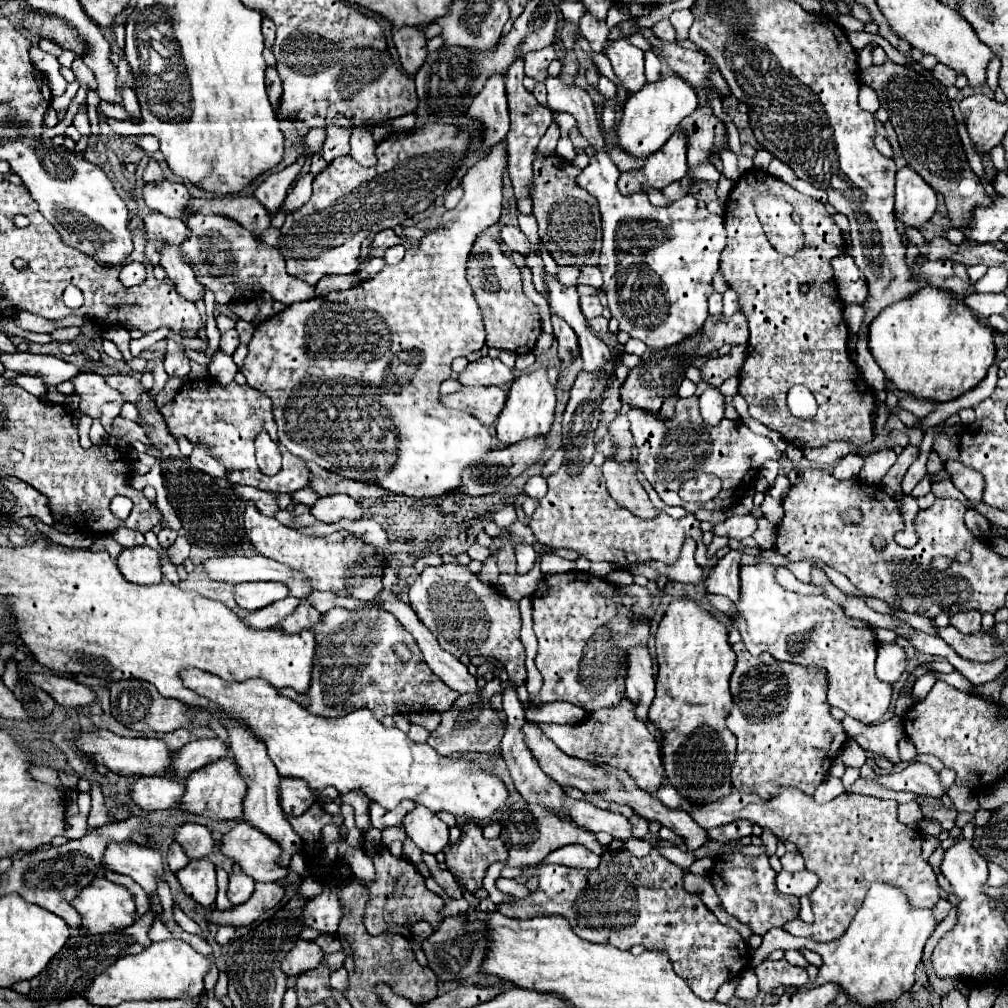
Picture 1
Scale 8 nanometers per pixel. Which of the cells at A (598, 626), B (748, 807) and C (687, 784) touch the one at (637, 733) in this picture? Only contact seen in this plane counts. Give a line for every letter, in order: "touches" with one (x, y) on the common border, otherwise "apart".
A: touches (606, 707)
B: touches (656, 788)
C: touches (662, 762)

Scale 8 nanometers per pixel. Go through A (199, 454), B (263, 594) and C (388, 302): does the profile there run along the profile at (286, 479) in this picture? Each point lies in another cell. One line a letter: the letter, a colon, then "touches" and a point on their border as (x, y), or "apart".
A: touches (214, 456)
B: apart
C: touches (275, 422)

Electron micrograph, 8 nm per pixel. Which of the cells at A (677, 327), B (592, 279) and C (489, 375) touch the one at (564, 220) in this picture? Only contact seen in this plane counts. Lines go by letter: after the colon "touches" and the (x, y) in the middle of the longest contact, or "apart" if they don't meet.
A: touches (600, 215)
B: touches (588, 265)
C: apart

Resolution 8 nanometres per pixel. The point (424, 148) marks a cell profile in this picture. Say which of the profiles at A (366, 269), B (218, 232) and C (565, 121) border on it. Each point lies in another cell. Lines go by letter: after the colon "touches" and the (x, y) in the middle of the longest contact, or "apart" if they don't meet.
A: touches (361, 263)
B: touches (289, 273)
C: apart

